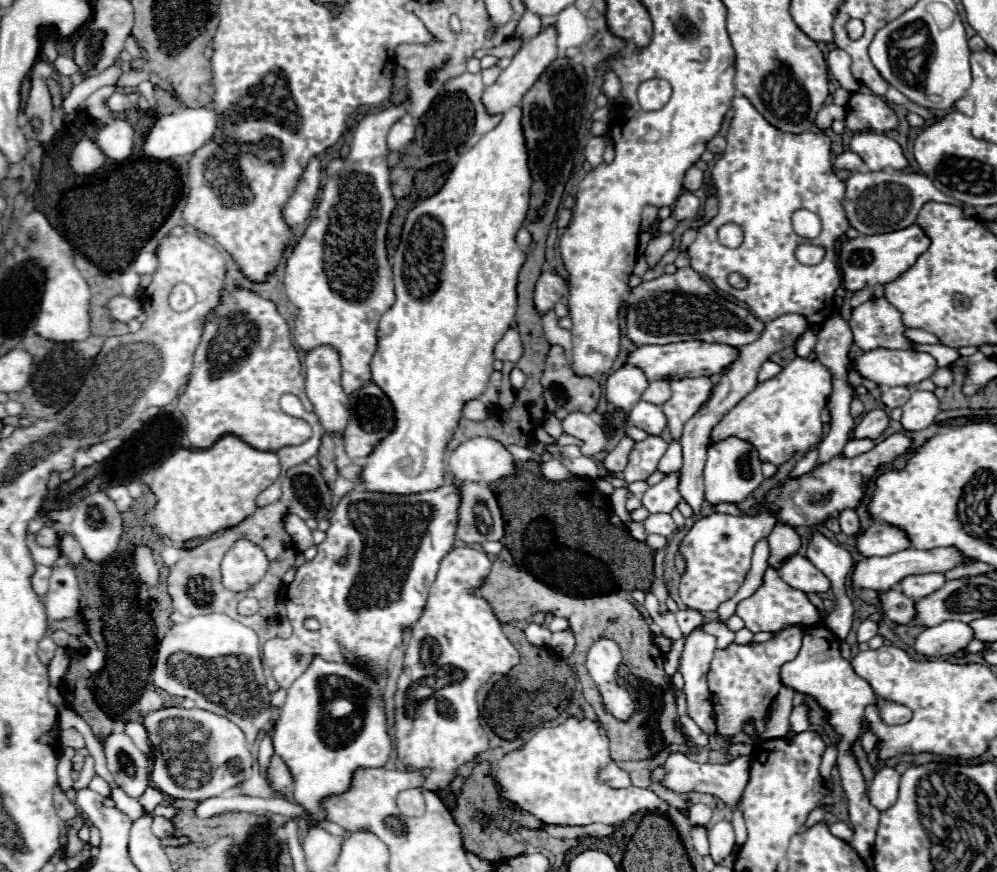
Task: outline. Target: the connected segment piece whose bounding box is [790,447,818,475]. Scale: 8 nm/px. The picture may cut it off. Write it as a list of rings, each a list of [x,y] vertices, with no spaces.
[[[818,447],[804,451],[802,453],[802,461],[796,463],[796,467],[794,467],[794,471],[790,475],[804,475],[804,473],[808,473],[816,465],[816,461],[818,461]]]

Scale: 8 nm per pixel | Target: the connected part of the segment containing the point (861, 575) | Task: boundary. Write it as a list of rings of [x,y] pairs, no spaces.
[[[944,547],[944,549],[936,549],[936,551],[904,549],[904,551],[888,555],[888,557],[870,557],[870,559],[864,559],[864,561],[856,563],[852,581],[854,581],[854,587],[858,587],[858,589],[888,591],[888,589],[892,589],[894,585],[898,585],[902,579],[906,579],[910,575],[946,573],[946,571],[954,569],[956,565],[964,565],[964,563],[972,563],[972,561],[974,559],[964,559],[964,555],[956,555],[956,551],[952,551],[952,547]]]

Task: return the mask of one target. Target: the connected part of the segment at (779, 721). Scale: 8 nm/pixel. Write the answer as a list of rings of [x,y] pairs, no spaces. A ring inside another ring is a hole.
[[[790,687],[780,689],[778,697],[774,699],[774,703],[768,711],[762,739],[776,739],[776,737],[784,737],[788,733],[790,713],[792,713],[792,697],[794,697],[794,691]]]

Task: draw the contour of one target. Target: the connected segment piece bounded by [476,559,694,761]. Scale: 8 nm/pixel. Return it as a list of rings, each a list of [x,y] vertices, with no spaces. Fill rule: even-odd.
[[[496,559],[492,563],[492,571],[488,573],[488,579],[480,587],[476,587],[476,595],[486,599],[494,611],[494,615],[500,619],[500,623],[512,623],[512,621],[524,621],[532,613],[552,613],[568,619],[570,631],[576,637],[576,647],[572,653],[572,663],[578,671],[578,683],[582,689],[582,695],[598,715],[608,739],[610,739],[610,755],[616,761],[638,761],[646,757],[656,757],[658,751],[662,751],[662,743],[682,743],[692,747],[692,739],[684,735],[682,725],[678,721],[678,709],[676,709],[676,695],[672,689],[670,675],[664,671],[664,659],[660,653],[660,663],[656,663],[652,649],[656,649],[656,643],[652,641],[652,629],[650,621],[638,611],[636,605],[632,605],[628,599],[620,597],[618,593],[602,595],[602,597],[570,597],[558,591],[552,591],[548,585],[540,583],[532,573],[528,573],[524,567],[518,567],[512,561]],[[596,639],[612,639],[618,643],[622,651],[622,675],[616,673],[616,683],[622,687],[628,687],[628,693],[632,695],[636,703],[636,711],[632,719],[620,721],[612,719],[604,711],[602,699],[600,699],[600,687],[596,687],[596,681],[588,675],[588,669],[584,667],[584,659],[588,655],[588,647],[596,643]]]

